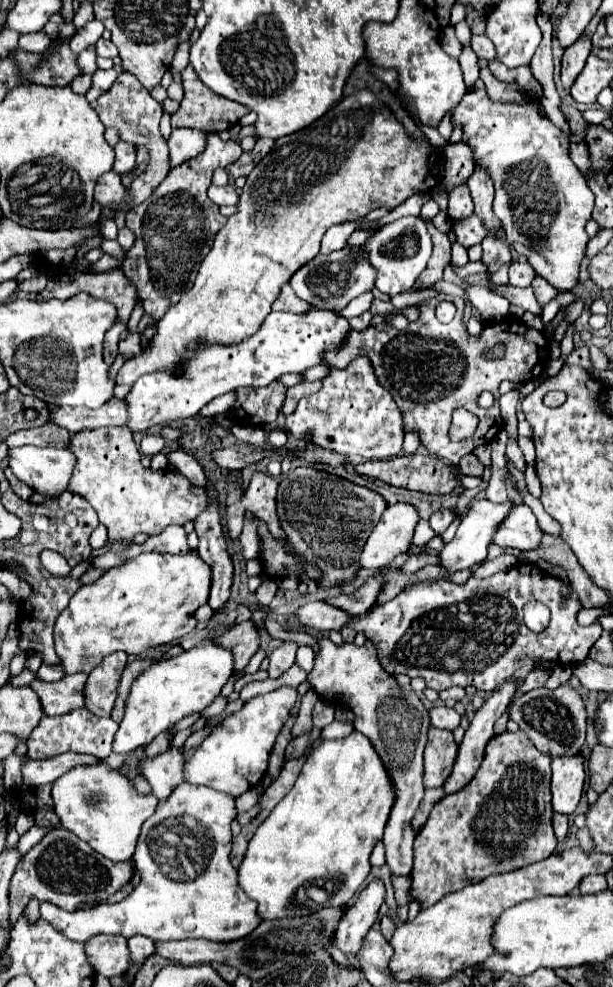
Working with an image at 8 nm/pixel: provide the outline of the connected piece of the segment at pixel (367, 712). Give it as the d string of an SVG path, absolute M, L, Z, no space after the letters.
M318 637L318 653L314 657L314 667L308 673L308 683L322 699L330 701L336 707L350 709L356 715L354 727L366 737L370 737L370 741L378 749L378 755L382 757L382 761L386 761L394 787L398 789L398 797L382 839L386 847L386 863L392 875L408 875L408 871L412 869L414 843L414 831L410 827L410 821L424 797L424 747L430 727L426 707L416 695L404 695L396 679L382 669L378 651L370 639L366 639L362 647L356 647L354 643L336 645L328 637Z

